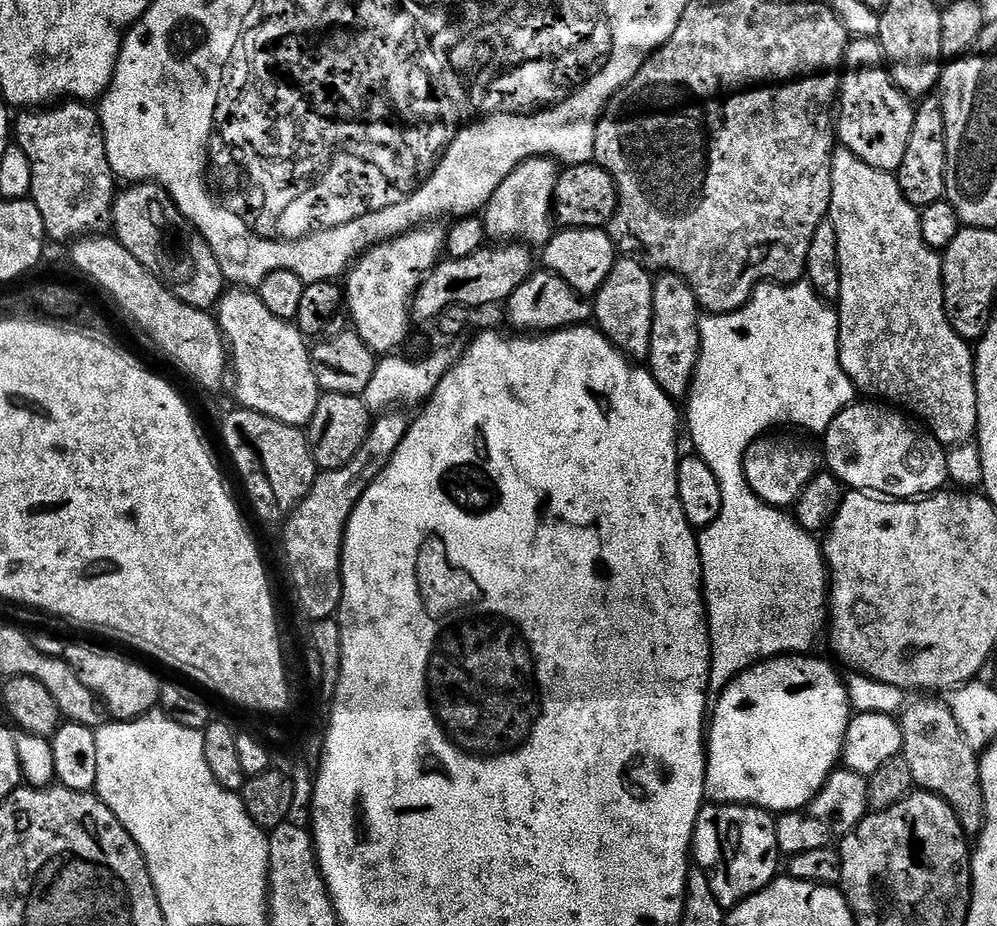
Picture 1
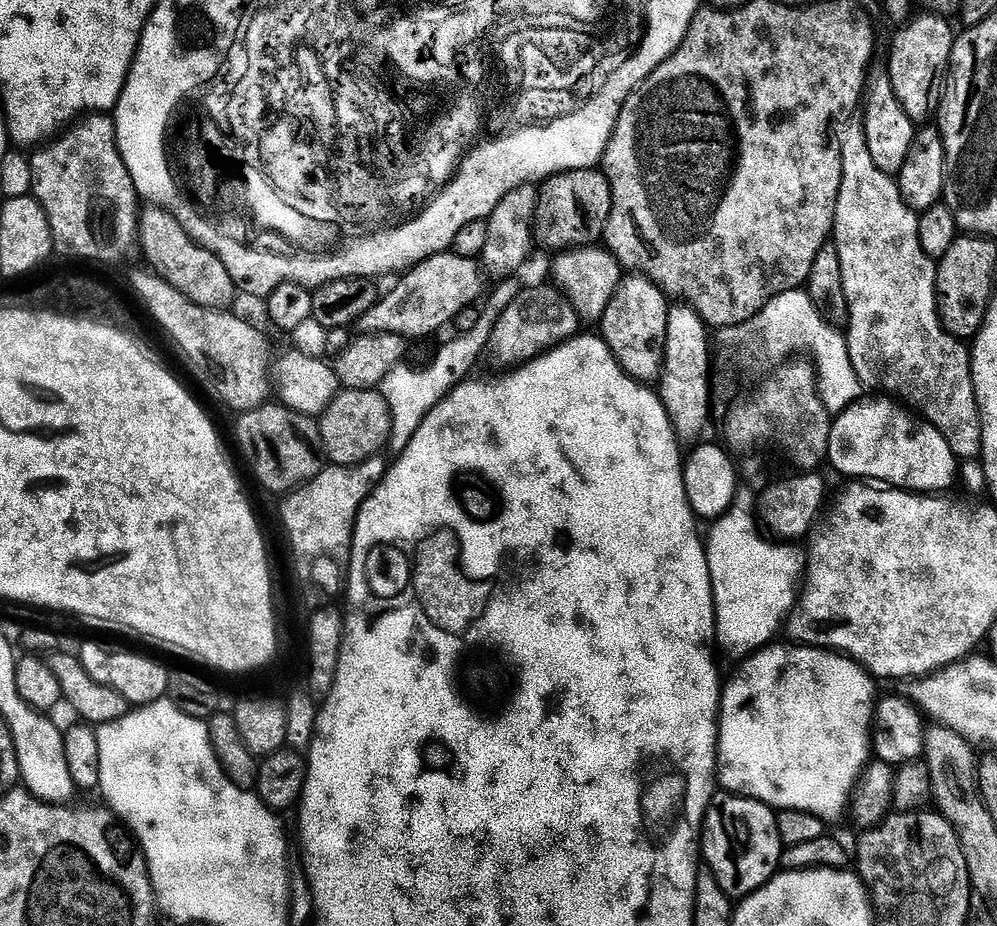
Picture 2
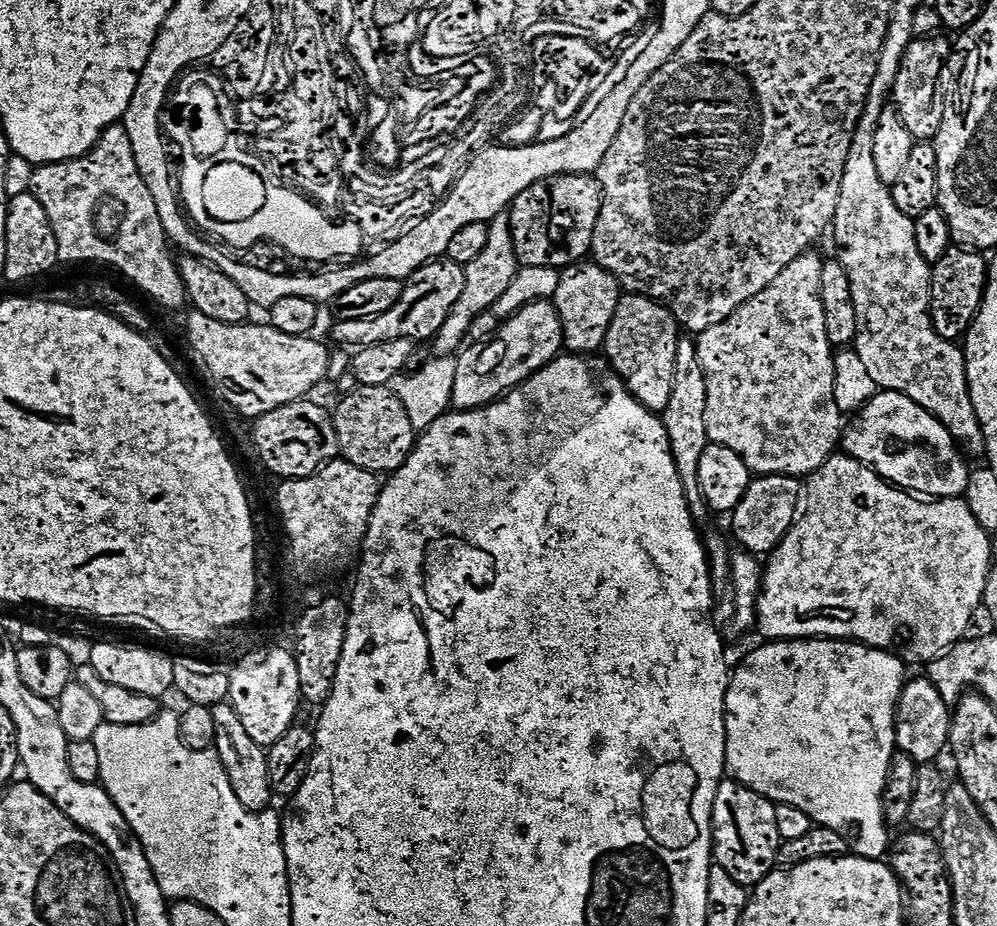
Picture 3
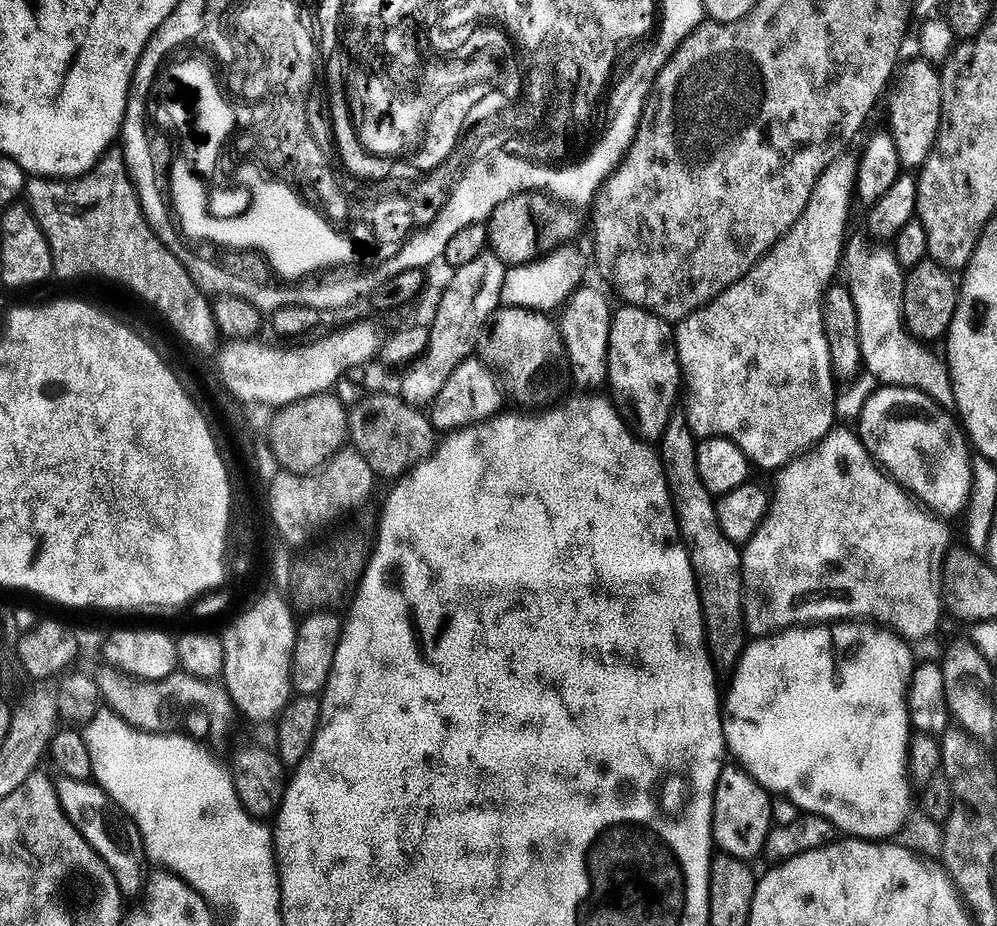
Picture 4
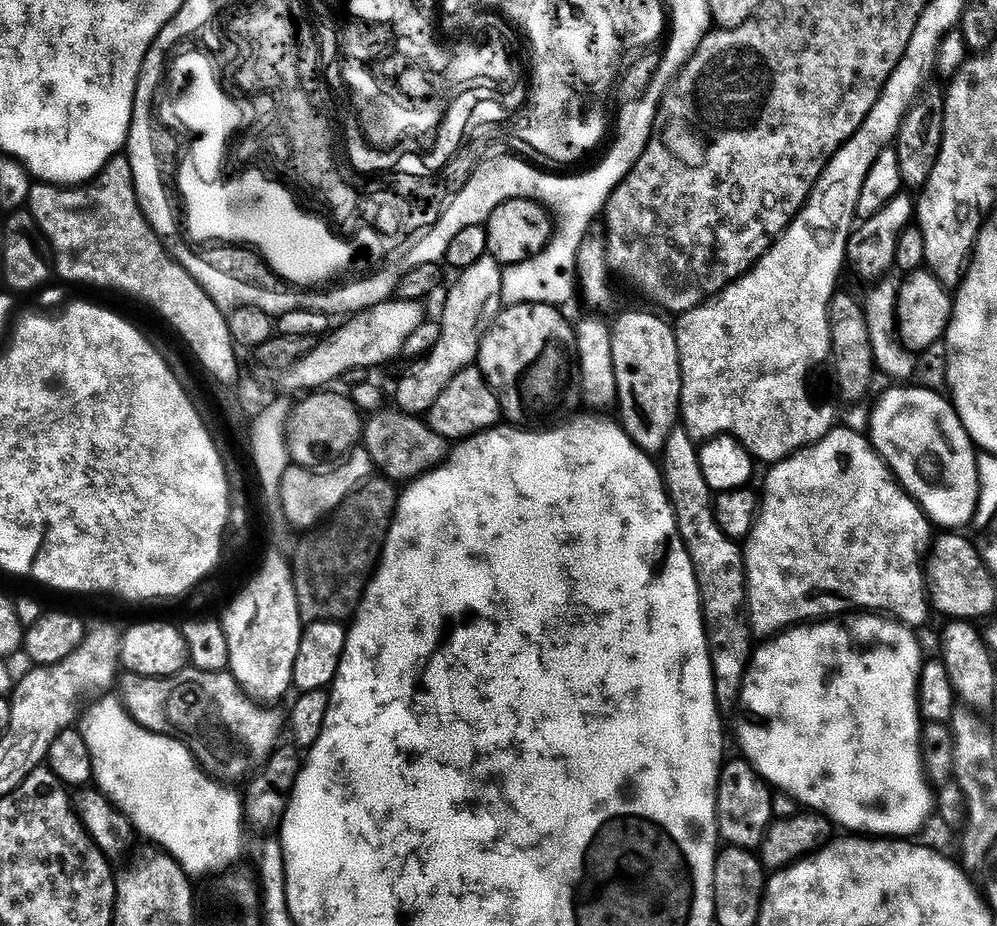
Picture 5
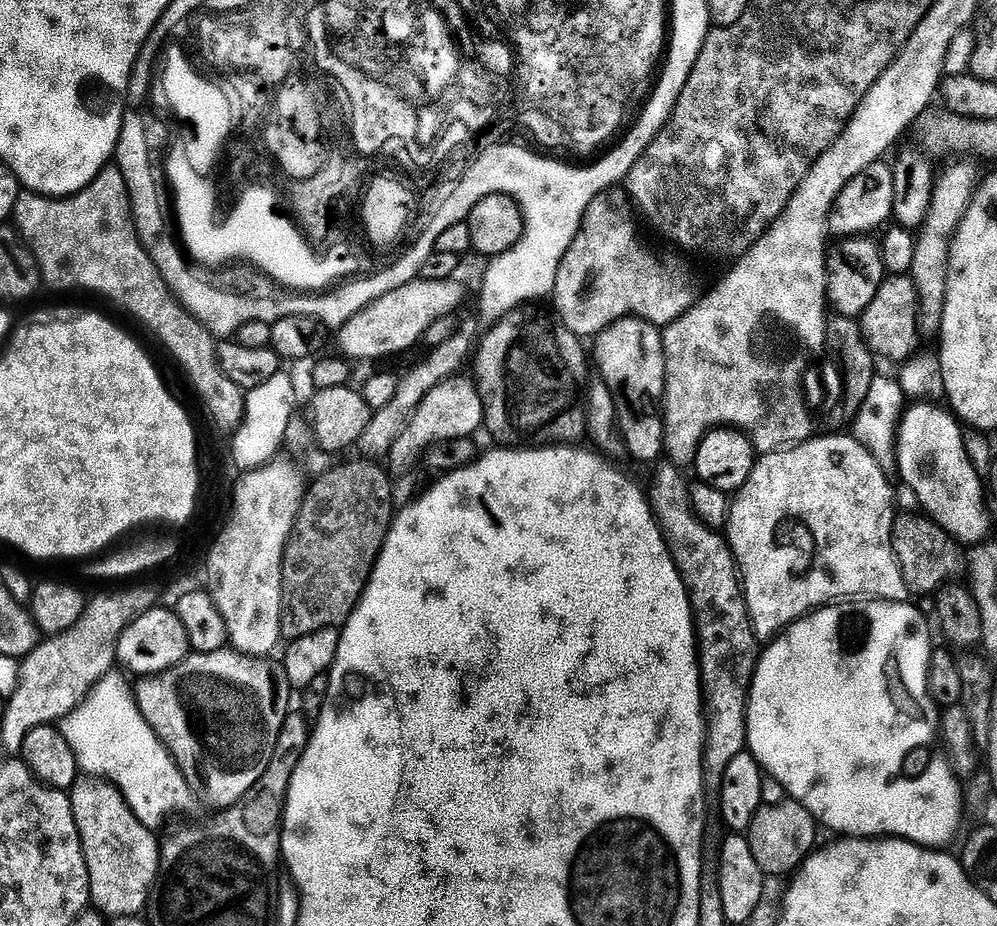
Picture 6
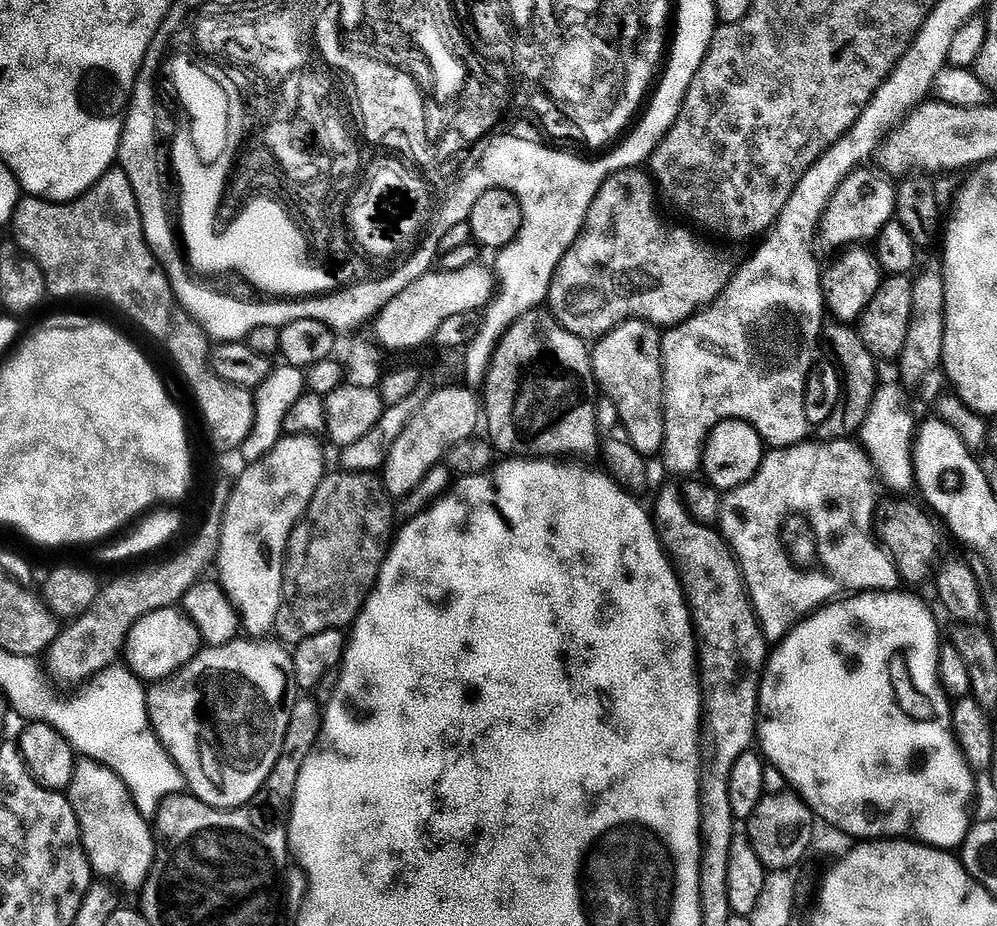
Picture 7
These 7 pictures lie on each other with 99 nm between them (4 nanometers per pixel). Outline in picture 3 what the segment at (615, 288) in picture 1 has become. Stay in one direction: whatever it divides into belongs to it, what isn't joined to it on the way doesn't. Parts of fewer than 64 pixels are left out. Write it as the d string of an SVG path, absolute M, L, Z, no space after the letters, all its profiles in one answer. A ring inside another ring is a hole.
M621 295L610 322L608 333L602 347L612 363L611 371L624 382L640 404L651 412L660 414L670 400L672 383L676 373L676 355L682 343L681 325L672 314L671 307L659 304L648 296Z

